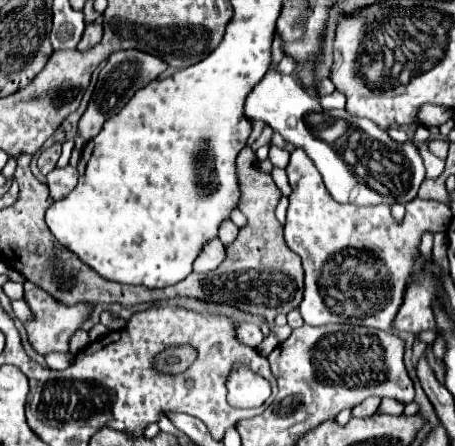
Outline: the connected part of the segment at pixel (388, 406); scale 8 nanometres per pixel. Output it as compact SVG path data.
M383 399L377 411L383 413L383 415L401 415L403 413L403 403L397 403L395 399Z

